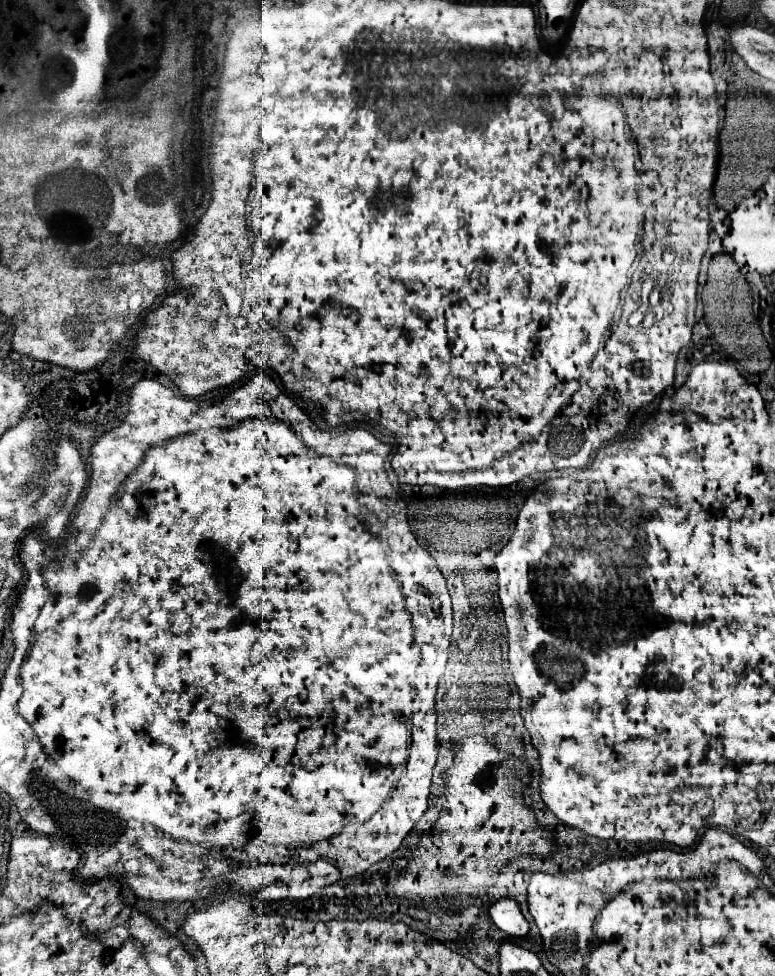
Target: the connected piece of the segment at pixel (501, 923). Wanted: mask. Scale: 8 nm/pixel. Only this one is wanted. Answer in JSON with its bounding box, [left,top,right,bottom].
[489,898,529,936]

